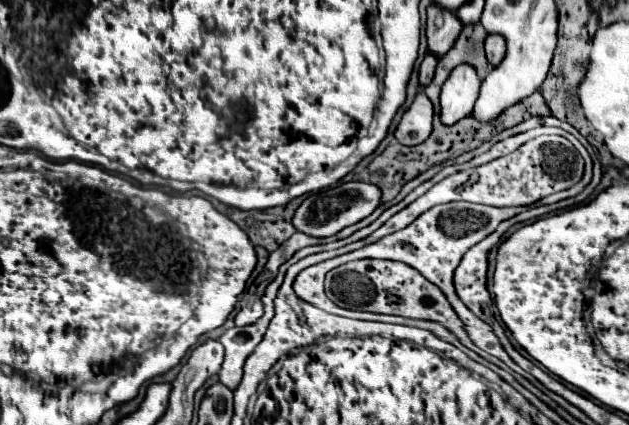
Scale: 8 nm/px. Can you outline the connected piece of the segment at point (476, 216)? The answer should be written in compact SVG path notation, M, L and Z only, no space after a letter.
M475 203L437 205L417 217L411 225L377 241L377 259L391 259L415 267L421 275L453 275L469 247L493 233L497 225L529 207L489 207Z

